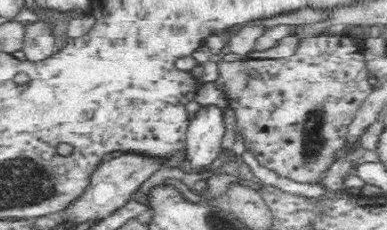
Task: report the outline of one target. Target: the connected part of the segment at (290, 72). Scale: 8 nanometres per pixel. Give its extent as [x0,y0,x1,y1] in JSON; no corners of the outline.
[215,32,362,184]

